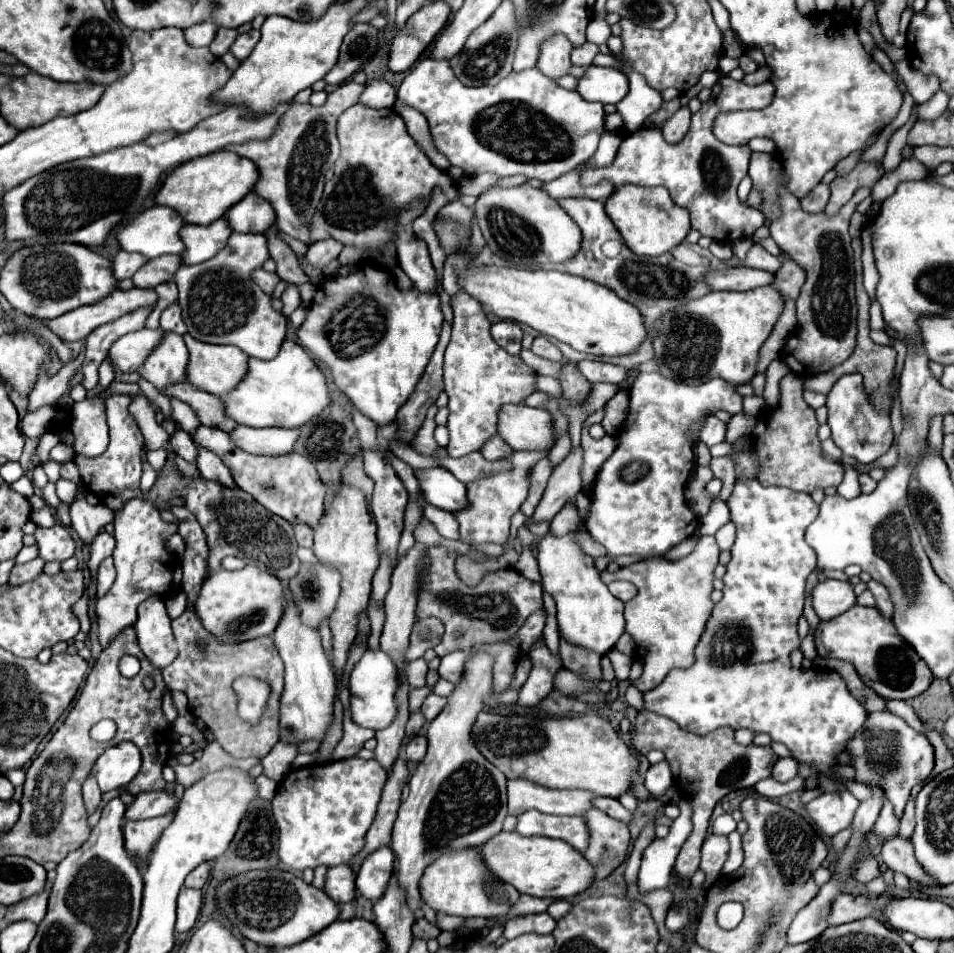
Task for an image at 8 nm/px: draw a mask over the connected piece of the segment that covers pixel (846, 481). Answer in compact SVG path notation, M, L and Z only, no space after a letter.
M845 466L845 478L843 478L843 484L837 488L837 492L851 500L851 498L857 498L861 494L861 488L859 488L859 482L857 482L857 470L853 466Z

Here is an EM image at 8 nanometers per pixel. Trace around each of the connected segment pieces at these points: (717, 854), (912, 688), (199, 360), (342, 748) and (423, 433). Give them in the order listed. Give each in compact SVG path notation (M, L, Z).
M709 834L701 846L701 868L705 870L707 878L705 878L705 888L709 888L719 876L721 876L721 868L727 860L729 854L729 840L727 836L715 836Z
M855 604L845 614L821 622L815 632L815 644L819 656L851 662L865 686L873 688L883 698L909 700L925 692L933 682L933 672L929 670L929 666L917 656L913 646L897 634L893 622L885 618L877 608Z
M185 334L183 338L189 348L189 366L187 366L189 384L193 384L199 390L205 390L209 394L217 394L217 396L223 396L237 388L237 382L241 382L243 376L247 374L249 356L245 352L241 352L237 346L215 346L215 344L199 342L199 340L191 338L189 334Z
M335 675L335 680L336 687L340 691L339 700L343 704L343 730L345 730L345 734L343 734L341 742L335 746L335 750L333 750L333 758L349 758L349 756L355 756L363 748L365 740L369 740L369 738L375 736L373 730L361 728L355 722L351 722L351 714L349 714L349 690L341 686L341 676Z
M437 406L429 408L429 414L421 426L421 430L417 432L417 440L413 444L413 448L425 456L433 456L433 450L437 448L437 442L433 438L433 428L435 428L435 414L437 414Z

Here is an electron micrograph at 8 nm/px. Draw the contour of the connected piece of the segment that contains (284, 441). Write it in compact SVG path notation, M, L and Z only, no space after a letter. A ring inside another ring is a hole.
M239 426L231 434L233 442L257 456L287 456L293 452L293 446L299 438L299 430L289 428L251 428Z

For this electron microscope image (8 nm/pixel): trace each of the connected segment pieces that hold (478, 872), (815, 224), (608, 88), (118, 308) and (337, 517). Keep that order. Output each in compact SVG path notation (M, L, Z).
M475 846L463 848L459 852L441 854L435 862L431 862L419 880L419 892L421 898L435 912L445 912L461 918L499 916L509 912L509 908L519 900L519 892L511 884L493 876L493 872L485 866L481 852Z
M753 152L749 164L749 176L753 178L753 188L761 192L763 202L777 202L781 216L769 224L771 238L777 246L789 254L799 266L807 270L807 280L797 298L797 328L789 336L783 348L783 362L799 376L819 374L829 366L843 364L855 350L857 336L857 304L855 304L855 268L851 236L847 232L849 218L855 206L871 194L869 188L861 188L855 196L835 214L827 216L809 214L801 208L799 200L781 184L781 162L775 154Z
M589 66L587 72L579 78L575 90L581 94L581 98L589 102L617 104L629 92L629 80L619 70Z
M145 288L115 290L111 296L103 298L101 302L95 302L91 306L81 306L77 310L71 310L69 314L63 314L61 318L49 320L47 326L61 340L75 342L89 336L91 330L95 330L105 322L113 322L139 308L153 308L157 300L159 298L155 290L145 290Z
M357 456L349 466L345 466L341 476L341 490L335 496L331 508L325 510L325 518L321 520L321 526L315 530L315 556L327 564L339 570L341 574L341 596L335 604L333 614L329 616L329 626L333 634L333 668L335 674L341 674L345 668L345 662L349 658L349 650L357 638L357 622L359 614L367 608L369 594L371 594L371 578L379 566L379 554L377 554L377 526L373 524L371 514L371 492L373 492L373 480L363 470L363 458Z

